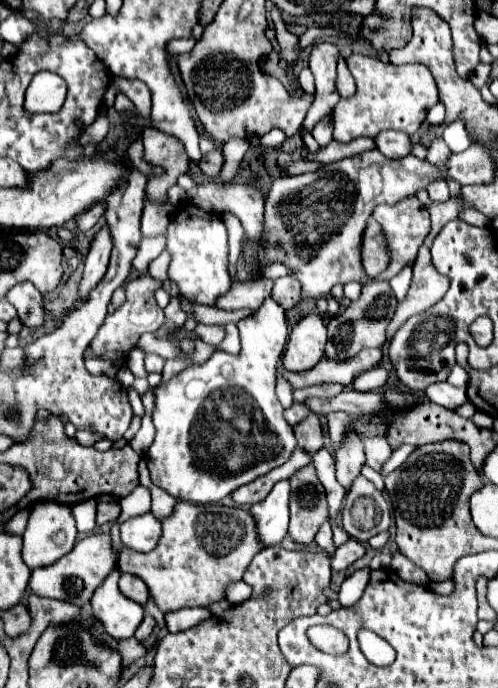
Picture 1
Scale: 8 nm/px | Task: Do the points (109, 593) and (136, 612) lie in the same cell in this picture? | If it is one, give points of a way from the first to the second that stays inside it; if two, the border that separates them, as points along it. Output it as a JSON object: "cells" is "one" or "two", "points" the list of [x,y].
{"cells":"one","points":[[122,607]]}

